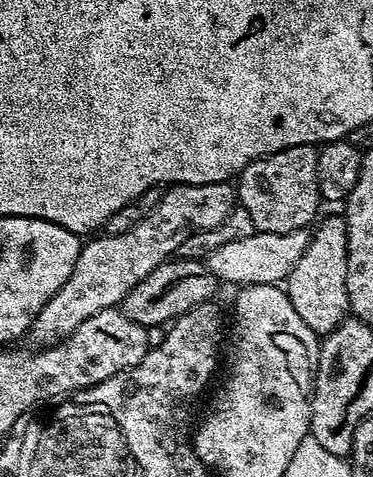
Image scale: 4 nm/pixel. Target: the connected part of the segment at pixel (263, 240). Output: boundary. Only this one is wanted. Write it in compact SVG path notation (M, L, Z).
M308 228L296 229L290 233L259 233L254 231L251 235L247 235L247 239L235 239L231 243L223 243L223 247L215 247L215 251L211 251L208 255L207 264L212 273L216 275L218 282L230 281L233 287L275 285L284 282L295 267L295 263L299 263L299 255L303 255L303 251L309 245L310 236L311 233Z

